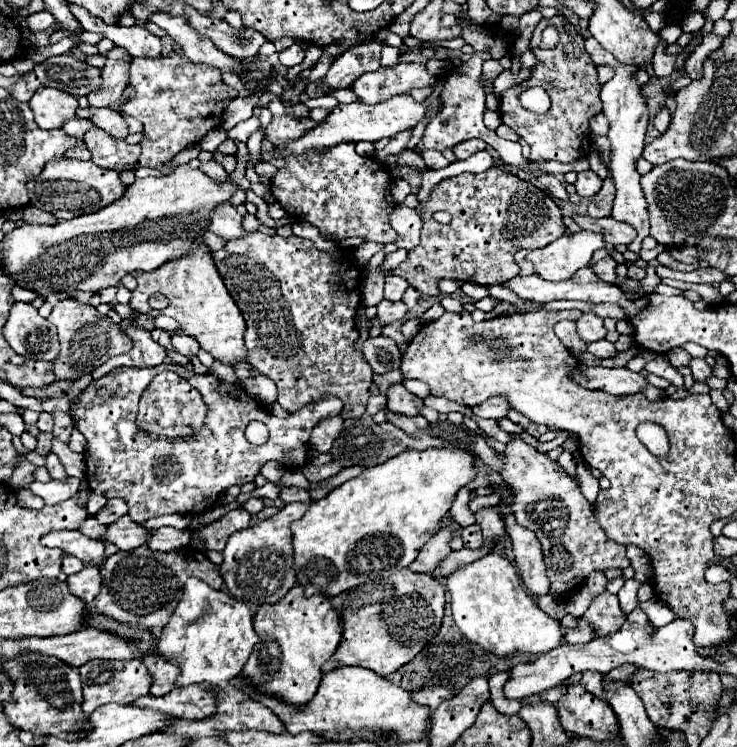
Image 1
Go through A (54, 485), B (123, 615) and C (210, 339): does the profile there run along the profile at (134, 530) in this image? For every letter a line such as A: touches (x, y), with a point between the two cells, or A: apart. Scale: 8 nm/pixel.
A: apart
B: touches (133, 548)
C: apart

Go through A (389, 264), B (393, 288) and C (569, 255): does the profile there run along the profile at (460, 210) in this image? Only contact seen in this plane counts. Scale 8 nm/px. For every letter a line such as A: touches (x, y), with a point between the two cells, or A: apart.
A: touches (401, 262)
B: touches (402, 277)
C: touches (548, 243)

